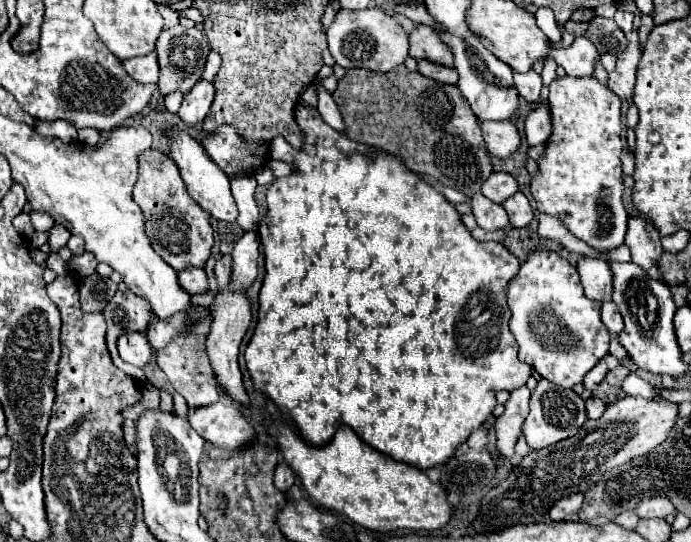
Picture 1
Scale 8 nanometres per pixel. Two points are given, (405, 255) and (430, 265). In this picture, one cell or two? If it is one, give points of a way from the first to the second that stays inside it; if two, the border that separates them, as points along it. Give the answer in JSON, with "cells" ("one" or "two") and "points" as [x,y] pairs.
{"cells":"one","points":[[419,263]]}

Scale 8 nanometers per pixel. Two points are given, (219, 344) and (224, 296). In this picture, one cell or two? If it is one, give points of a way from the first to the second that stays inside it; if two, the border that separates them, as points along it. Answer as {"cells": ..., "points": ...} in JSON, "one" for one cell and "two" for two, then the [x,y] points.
{"cells":"one","points":[[222,321]]}

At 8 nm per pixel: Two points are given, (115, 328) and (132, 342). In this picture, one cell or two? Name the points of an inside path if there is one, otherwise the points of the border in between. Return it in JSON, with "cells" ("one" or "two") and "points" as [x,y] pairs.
{"cells":"two","points":[[134,366],[130,363],[125,363],[119,357],[117,339],[126,332],[146,330]]}

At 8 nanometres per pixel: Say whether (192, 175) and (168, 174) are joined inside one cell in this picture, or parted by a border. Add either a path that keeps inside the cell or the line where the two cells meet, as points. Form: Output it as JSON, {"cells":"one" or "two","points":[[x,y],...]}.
{"cells":"two","points":[[170,155],[171,159],[178,165],[189,195],[197,201],[210,217]]}

